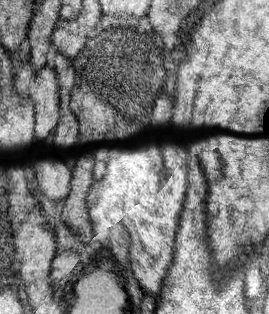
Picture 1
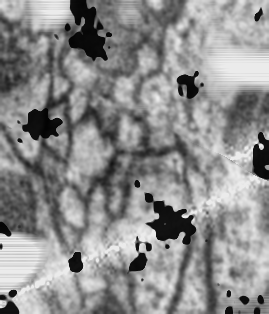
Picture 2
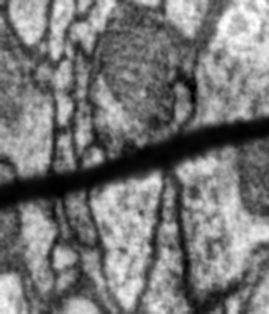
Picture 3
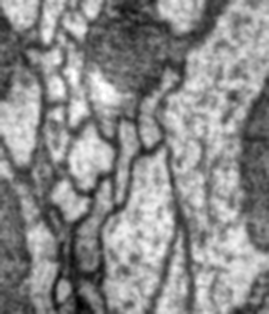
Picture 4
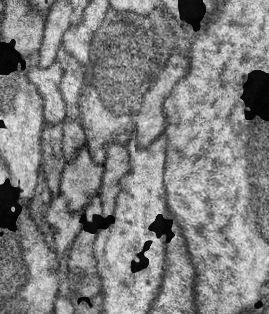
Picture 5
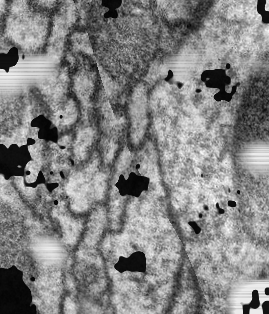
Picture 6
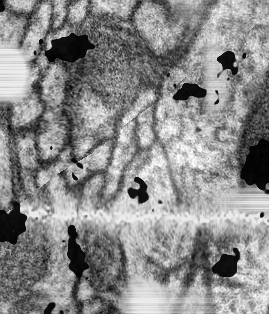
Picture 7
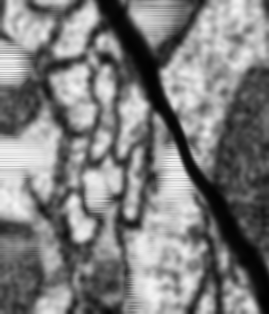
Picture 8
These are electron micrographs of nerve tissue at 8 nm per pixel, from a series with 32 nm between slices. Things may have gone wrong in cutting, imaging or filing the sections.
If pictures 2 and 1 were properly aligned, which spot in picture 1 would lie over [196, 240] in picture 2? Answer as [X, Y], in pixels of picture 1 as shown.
[189, 200]

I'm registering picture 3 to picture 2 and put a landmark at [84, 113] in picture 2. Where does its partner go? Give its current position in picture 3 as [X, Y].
[91, 135]

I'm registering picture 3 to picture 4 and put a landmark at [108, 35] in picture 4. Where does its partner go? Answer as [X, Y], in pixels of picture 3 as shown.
[117, 48]

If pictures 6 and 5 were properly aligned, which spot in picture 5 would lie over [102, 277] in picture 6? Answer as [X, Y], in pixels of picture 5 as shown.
[94, 283]

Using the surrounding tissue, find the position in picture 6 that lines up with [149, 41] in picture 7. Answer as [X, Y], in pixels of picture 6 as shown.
[163, 16]

